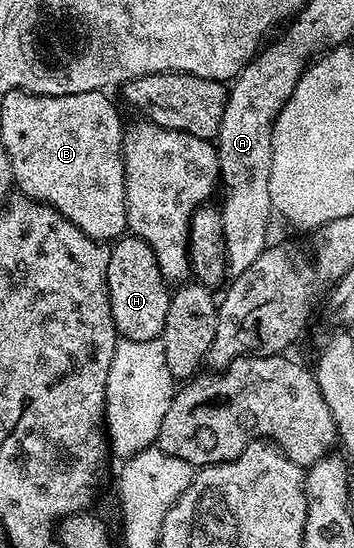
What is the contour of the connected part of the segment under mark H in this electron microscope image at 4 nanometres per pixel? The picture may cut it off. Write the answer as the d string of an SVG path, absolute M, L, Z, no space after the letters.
M123 236L109 247L109 251L106 283L114 327L128 340L161 339L172 290L160 272L160 264L156 264L152 248L148 248L142 238Z

